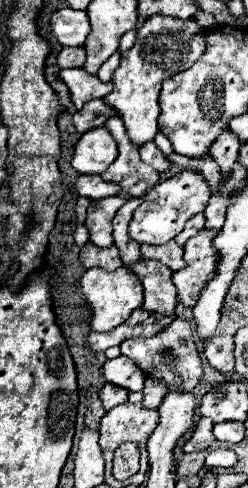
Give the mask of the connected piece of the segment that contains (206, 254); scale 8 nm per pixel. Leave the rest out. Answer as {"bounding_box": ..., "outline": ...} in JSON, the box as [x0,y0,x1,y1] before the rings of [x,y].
{"bounding_box":[173,230,217,306],"outline":[[[201,230],[185,244],[185,262],[187,266],[173,274],[173,284],[177,286],[177,296],[185,306],[197,304],[201,290],[207,286],[207,280],[215,274],[217,258],[211,240],[217,236],[217,232]]]}

